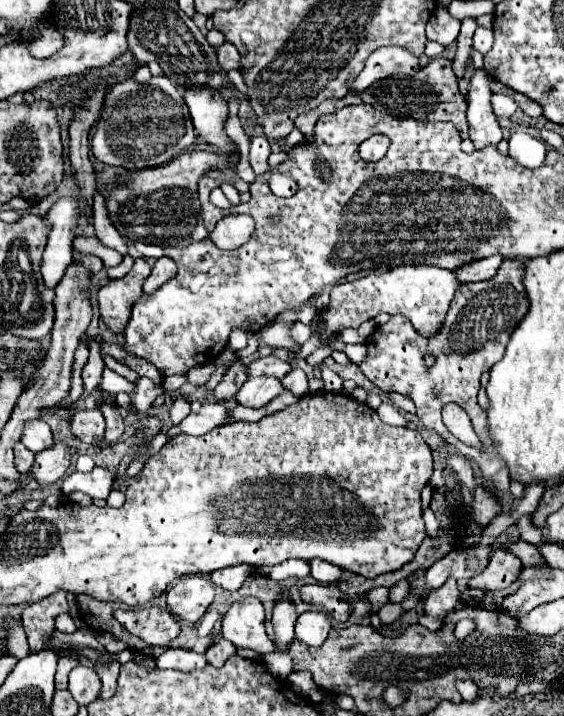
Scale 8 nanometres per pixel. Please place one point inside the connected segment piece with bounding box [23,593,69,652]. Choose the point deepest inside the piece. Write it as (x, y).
(38, 618)

